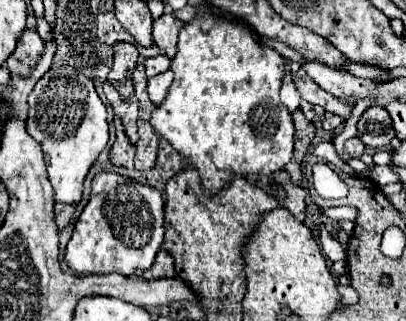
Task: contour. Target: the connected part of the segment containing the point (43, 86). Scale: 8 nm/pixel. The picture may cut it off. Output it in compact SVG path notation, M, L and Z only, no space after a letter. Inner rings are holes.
M51 66L51 70L37 82L37 86L33 88L33 98L37 100L29 100L27 132L37 142L41 142L47 172L51 174L53 198L59 204L77 204L81 200L83 180L109 140L105 104L101 102L93 82L89 82L87 76L75 72L73 68L55 68L55 66ZM33 102L39 102L41 106L61 106L61 108L33 108Z

